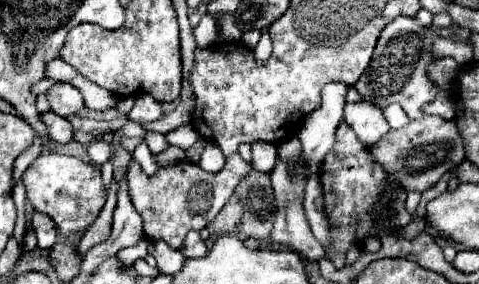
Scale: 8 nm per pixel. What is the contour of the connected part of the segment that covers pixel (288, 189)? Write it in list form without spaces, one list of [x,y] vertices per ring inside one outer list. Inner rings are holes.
[[[290,136],[290,138],[284,138],[280,144],[278,144],[278,154],[280,154],[280,164],[274,166],[272,174],[270,174],[270,180],[272,180],[272,190],[274,190],[274,196],[278,200],[278,212],[276,212],[276,222],[274,222],[274,228],[272,228],[272,234],[270,234],[270,244],[278,244],[278,246],[288,246],[290,250],[298,252],[302,256],[304,262],[308,264],[318,264],[324,256],[326,256],[326,250],[320,246],[320,242],[312,236],[310,232],[310,226],[308,226],[308,220],[304,216],[304,208],[302,208],[302,198],[304,198],[304,176],[298,174],[296,178],[290,178],[288,174],[288,166],[286,162],[290,158],[294,158],[296,154],[300,152],[300,142],[296,136]]]

